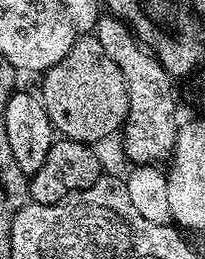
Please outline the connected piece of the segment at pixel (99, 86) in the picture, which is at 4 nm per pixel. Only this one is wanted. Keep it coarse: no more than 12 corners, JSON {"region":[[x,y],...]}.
{"region":[[94,34],[41,73],[59,137],[94,146],[125,125],[124,74]]}

